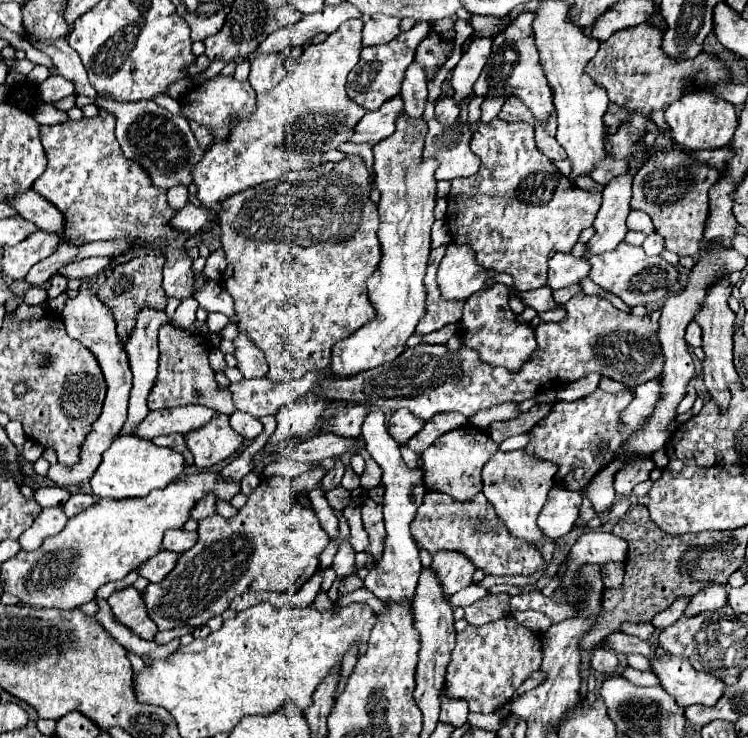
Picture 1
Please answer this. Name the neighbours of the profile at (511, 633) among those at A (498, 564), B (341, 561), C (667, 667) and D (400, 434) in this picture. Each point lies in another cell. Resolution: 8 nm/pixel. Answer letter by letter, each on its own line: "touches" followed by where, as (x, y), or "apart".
A: apart
B: apart
C: apart
D: apart

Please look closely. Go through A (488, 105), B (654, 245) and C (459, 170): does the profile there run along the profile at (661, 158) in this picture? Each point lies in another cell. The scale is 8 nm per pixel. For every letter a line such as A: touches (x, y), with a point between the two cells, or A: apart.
A: apart
B: touches (662, 237)
C: apart

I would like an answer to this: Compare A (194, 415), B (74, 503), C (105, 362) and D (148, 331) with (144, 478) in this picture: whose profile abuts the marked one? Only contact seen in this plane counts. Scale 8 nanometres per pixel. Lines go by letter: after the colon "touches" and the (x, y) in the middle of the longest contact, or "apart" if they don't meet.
A: touches (144, 437)
B: touches (93, 494)
C: touches (101, 458)
D: touches (126, 435)

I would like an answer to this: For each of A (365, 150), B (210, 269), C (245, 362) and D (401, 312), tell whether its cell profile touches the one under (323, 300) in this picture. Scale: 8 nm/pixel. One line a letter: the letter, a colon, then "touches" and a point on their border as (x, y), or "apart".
A: touches (364, 165)
B: touches (226, 263)
C: touches (258, 347)
D: touches (366, 287)

